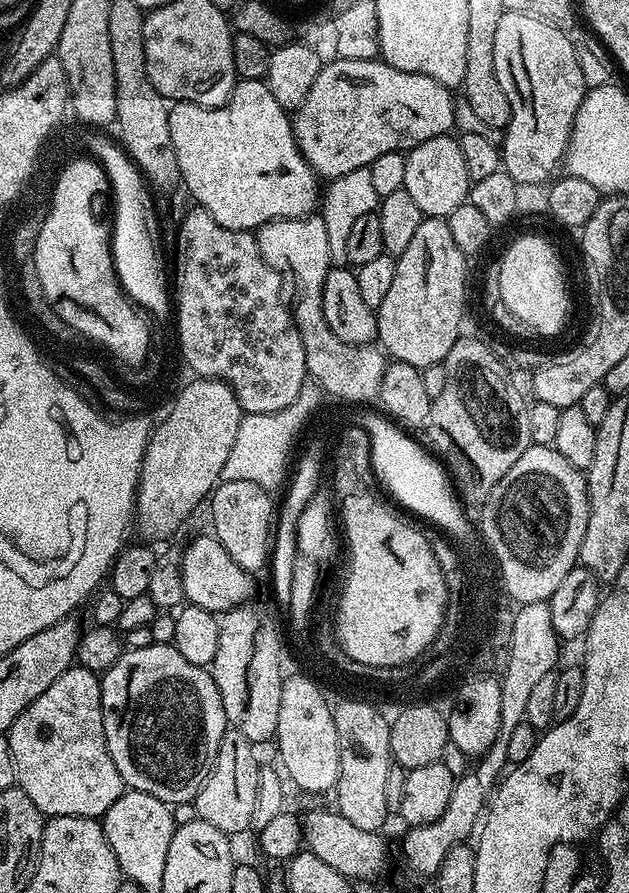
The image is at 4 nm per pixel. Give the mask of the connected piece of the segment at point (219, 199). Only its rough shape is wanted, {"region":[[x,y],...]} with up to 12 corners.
{"region":[[264,80],[169,107],[180,179],[214,222],[310,216],[321,181]]}

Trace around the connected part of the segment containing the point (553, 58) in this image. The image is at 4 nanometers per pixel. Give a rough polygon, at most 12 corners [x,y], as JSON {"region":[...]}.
{"region":[[505,11],[503,171],[551,181],[586,91],[573,37]]}

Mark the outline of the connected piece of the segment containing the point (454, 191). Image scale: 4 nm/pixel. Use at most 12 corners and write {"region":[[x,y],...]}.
{"region":[[455,135],[405,155],[403,188],[425,217],[446,218],[469,199]]}

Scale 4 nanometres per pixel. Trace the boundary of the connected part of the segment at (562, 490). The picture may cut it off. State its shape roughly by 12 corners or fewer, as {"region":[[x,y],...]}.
{"region":[[532,444],[479,535],[517,605],[577,567],[588,482]]}

